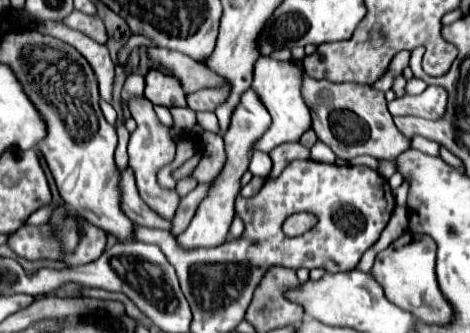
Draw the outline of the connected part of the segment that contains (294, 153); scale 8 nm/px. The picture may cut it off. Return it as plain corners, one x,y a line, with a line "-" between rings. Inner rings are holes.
286,143
286,145
278,145
276,149
272,149
270,157
274,161
274,169
272,169
270,177
278,177
282,173
282,169
290,161
294,161
294,159
310,159
310,151
306,147
302,147
300,143

